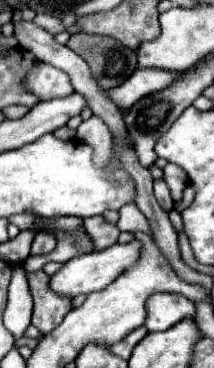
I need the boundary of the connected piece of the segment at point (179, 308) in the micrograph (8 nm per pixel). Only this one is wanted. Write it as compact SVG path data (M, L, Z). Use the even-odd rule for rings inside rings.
M154 294L154 296L150 296L146 302L148 318L146 318L144 326L150 332L168 330L182 320L194 318L194 314L196 314L194 302L184 296L178 296L178 294ZM154 296L170 296L174 300L162 300L162 298L154 298Z

